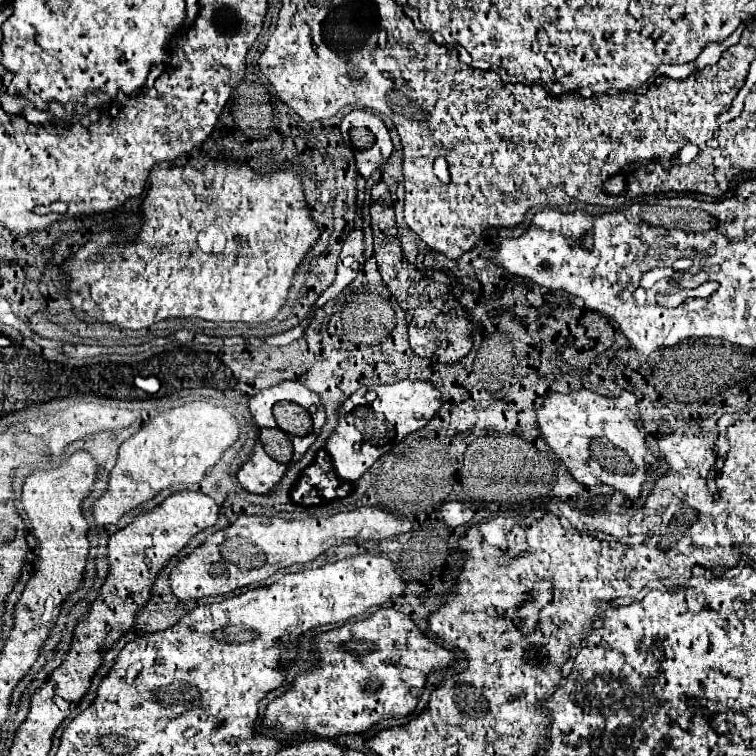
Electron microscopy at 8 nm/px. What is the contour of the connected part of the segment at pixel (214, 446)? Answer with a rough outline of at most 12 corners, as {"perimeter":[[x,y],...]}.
{"perimeter":[[192,401],[120,445],[96,523],[200,483],[240,425]]}

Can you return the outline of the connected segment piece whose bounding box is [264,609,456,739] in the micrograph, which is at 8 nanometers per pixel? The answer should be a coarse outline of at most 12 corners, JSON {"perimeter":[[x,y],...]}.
{"perimeter":[[404,613],[320,633],[264,721],[318,737],[414,713],[456,657]]}

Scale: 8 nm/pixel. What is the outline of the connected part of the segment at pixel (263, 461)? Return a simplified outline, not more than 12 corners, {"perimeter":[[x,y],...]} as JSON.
{"perimeter":[[260,445],[238,471],[250,493],[276,491],[286,465],[276,463]]}

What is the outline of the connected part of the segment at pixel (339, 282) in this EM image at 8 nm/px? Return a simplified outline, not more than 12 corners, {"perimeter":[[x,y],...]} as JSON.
{"perimeter":[[339,257],[334,283],[318,297],[314,309],[326,305],[356,279],[356,257]]}

